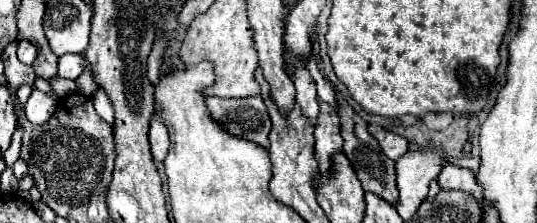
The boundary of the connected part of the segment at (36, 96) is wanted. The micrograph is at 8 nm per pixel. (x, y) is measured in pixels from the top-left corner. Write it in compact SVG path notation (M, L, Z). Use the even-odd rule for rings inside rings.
M33 89L25 103L25 115L31 123L43 125L49 121L49 117L55 113L55 99L49 93L43 93L39 89Z

